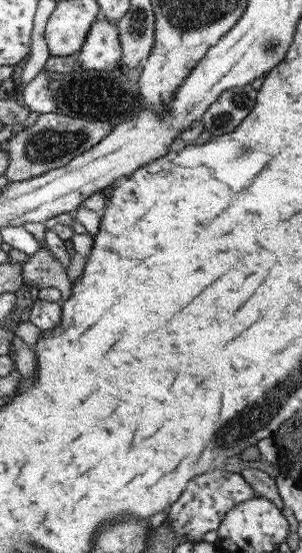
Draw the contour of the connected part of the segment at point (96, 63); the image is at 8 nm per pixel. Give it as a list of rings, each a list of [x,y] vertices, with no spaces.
[[[100,16],[89,31],[77,64],[88,70],[114,70],[121,60],[121,39],[116,22]]]

